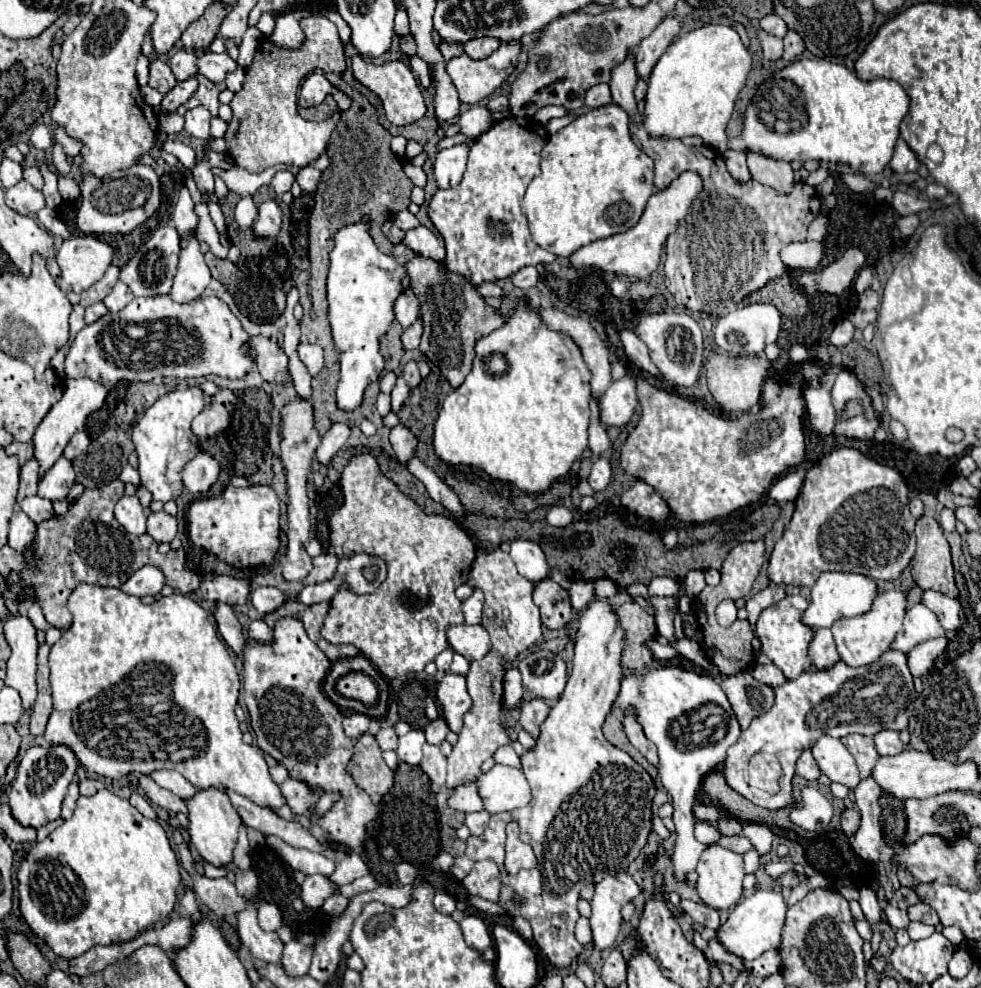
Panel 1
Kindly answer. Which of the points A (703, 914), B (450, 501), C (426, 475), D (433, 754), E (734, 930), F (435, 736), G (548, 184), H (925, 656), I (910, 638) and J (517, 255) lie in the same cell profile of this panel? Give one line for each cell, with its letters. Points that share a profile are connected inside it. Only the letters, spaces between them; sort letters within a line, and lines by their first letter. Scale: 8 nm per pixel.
A
B C
D
E
F
G
H
I
J

